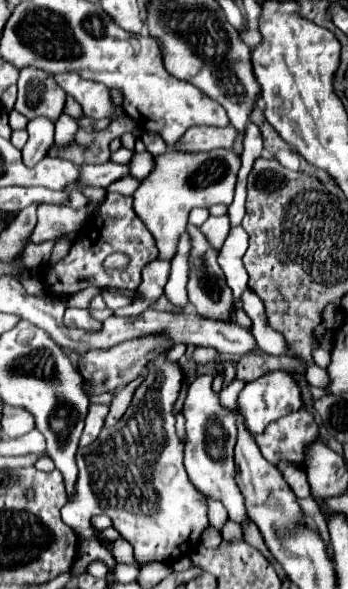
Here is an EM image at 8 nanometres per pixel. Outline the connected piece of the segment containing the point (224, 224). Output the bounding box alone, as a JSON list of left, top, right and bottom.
[200,215,230,251]

